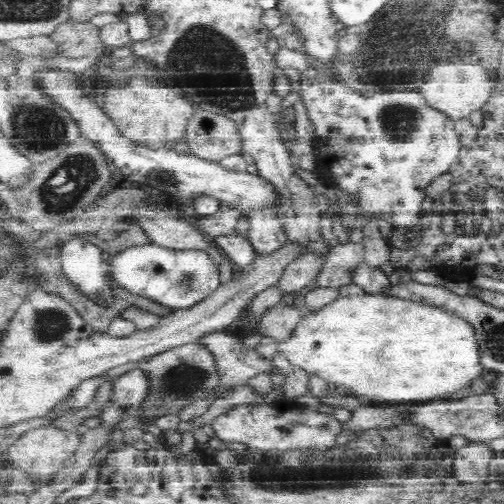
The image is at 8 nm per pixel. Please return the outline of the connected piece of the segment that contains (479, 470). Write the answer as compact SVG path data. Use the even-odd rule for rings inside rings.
M470 441L466 446L454 452L452 470L454 475L451 478L456 479L458 484L462 483L468 487L486 484L486 480L488 480L488 466L490 466L492 457L495 456L495 453L491 451L489 446L483 442Z

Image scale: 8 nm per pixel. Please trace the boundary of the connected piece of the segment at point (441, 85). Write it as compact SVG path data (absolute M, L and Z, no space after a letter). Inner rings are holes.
M442 62L442 64L432 66L432 70L426 74L426 80L422 82L418 93L424 99L426 106L442 113L443 116L453 121L459 118L466 119L471 112L482 108L488 102L490 94L494 90L494 82L486 74L486 70L476 64L456 62L458 68L446 68L446 64L450 64L450 62Z

